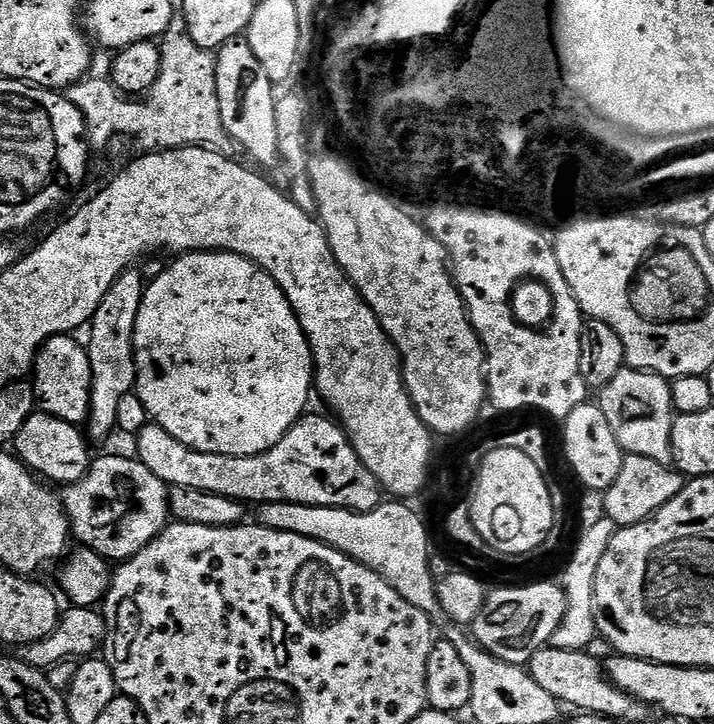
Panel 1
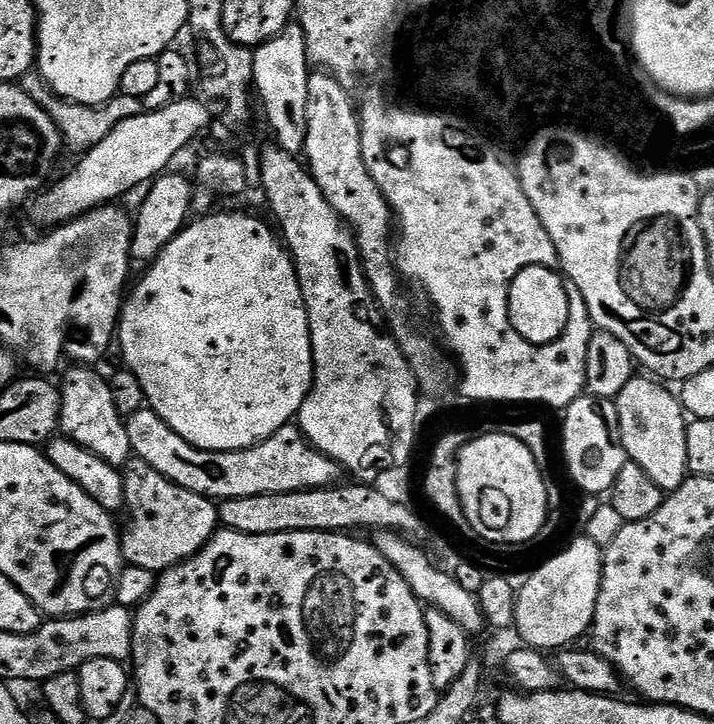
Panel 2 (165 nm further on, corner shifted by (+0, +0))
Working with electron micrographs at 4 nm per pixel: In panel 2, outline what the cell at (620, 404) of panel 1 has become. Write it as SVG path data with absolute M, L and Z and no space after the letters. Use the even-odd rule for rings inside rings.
M633 378L614 397L618 430L629 461L642 466L642 470L646 470L646 474L665 494L671 494L678 491L690 476L686 454L689 421L679 399L673 393L671 396L663 383L647 379Z

